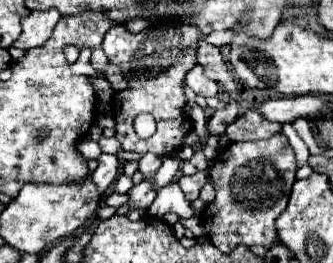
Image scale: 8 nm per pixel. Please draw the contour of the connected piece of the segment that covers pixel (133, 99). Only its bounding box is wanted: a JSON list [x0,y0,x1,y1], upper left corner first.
[102,23,206,155]

